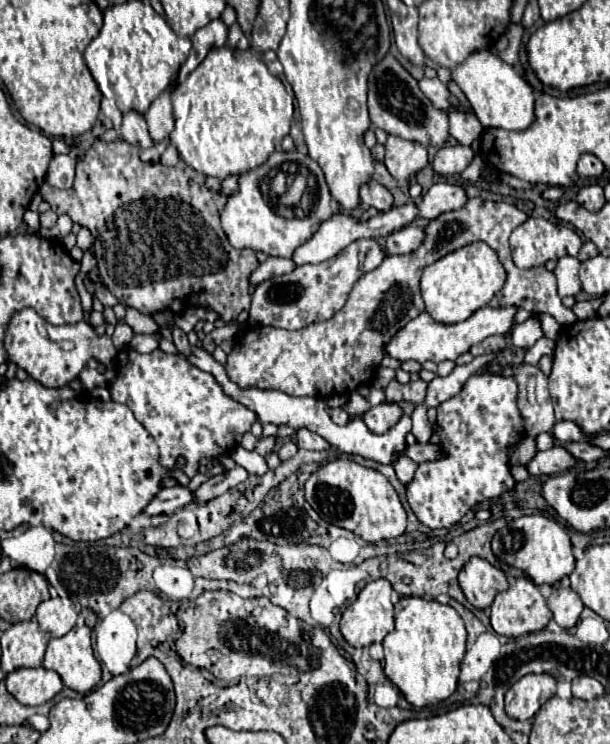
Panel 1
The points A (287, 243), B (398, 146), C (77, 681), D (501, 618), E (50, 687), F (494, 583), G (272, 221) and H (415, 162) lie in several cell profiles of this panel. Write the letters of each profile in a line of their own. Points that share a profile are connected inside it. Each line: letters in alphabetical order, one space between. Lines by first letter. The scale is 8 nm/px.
A G
B H
C
D
E
F

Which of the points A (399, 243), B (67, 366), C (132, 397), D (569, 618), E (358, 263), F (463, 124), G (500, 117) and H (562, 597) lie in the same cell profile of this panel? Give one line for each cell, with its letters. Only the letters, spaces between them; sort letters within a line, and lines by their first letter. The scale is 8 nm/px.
A
B
C
D H
E
F
G

